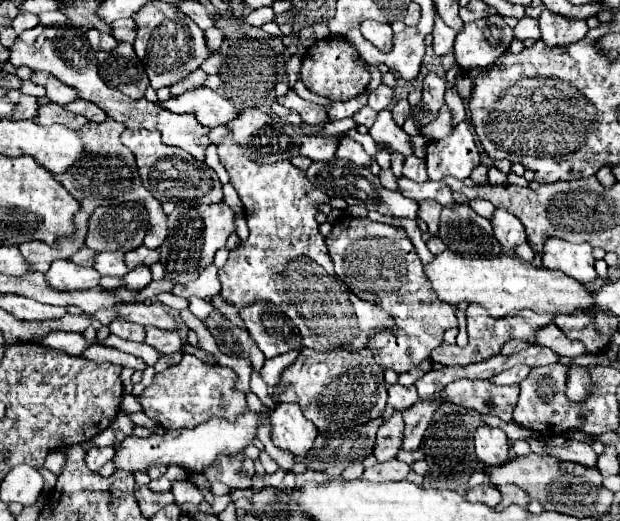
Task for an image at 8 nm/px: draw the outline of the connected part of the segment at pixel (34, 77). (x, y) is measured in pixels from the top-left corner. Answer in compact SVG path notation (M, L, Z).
M33 72L31 74L31 82L35 82L35 84L45 88L45 96L49 98L49 102L65 106L65 104L69 104L69 100L77 98L77 92L73 92L73 88L57 82L57 78L47 74L47 72Z

